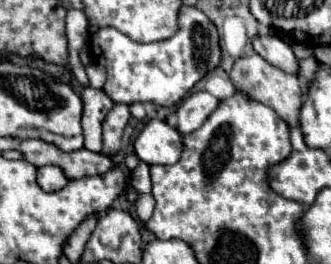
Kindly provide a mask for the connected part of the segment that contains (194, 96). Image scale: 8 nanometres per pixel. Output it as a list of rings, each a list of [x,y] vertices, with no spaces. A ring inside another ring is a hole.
[[[207,91],[191,93],[177,109],[177,117],[179,117],[177,129],[183,135],[199,129],[205,123],[205,119],[211,115],[211,111],[215,111],[217,105],[219,105],[219,99]]]

